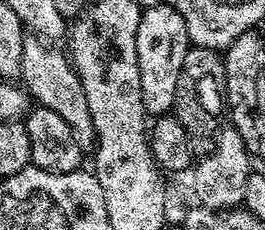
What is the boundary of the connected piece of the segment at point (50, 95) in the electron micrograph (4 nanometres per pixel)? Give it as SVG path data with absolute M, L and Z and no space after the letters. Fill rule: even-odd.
M25 40L18 77L29 98L39 108L55 111L66 123L66 127L70 127L70 131L74 131L74 139L80 150L88 151L96 144L94 119L90 115L90 107L86 103L86 93L82 91L82 83L78 79L76 68L61 50L60 53L56 47L43 40Z

